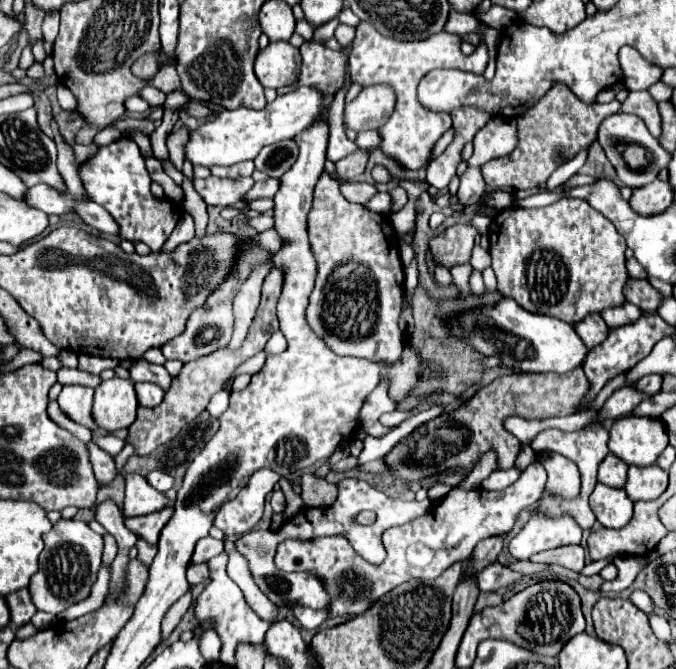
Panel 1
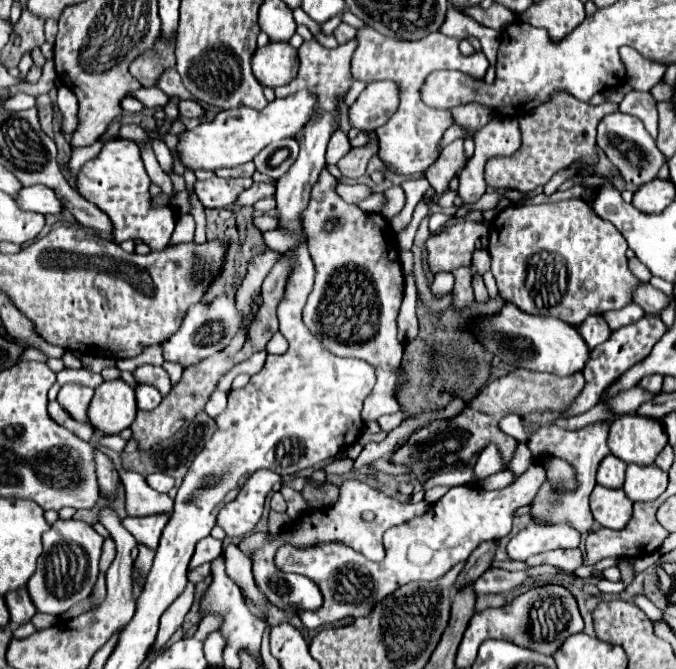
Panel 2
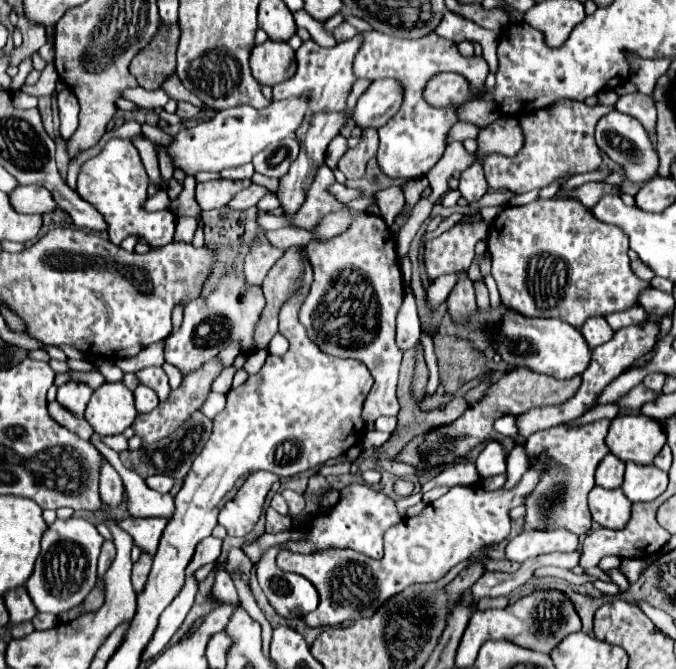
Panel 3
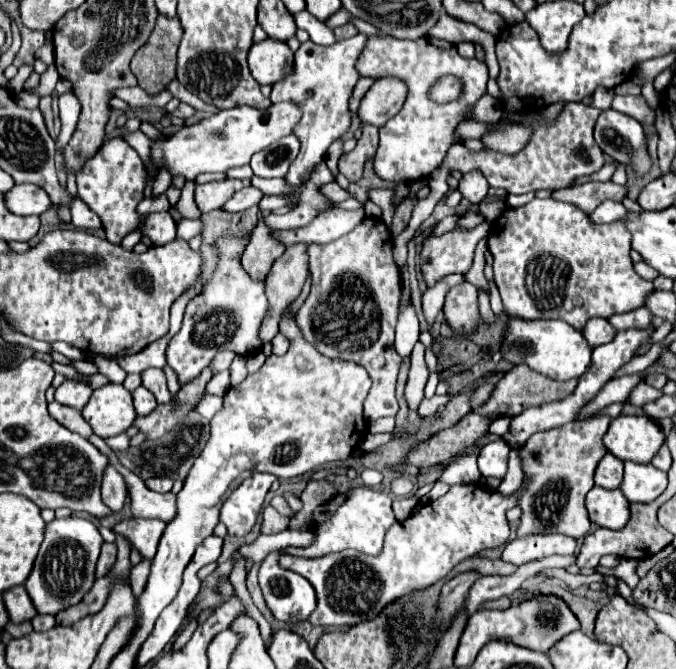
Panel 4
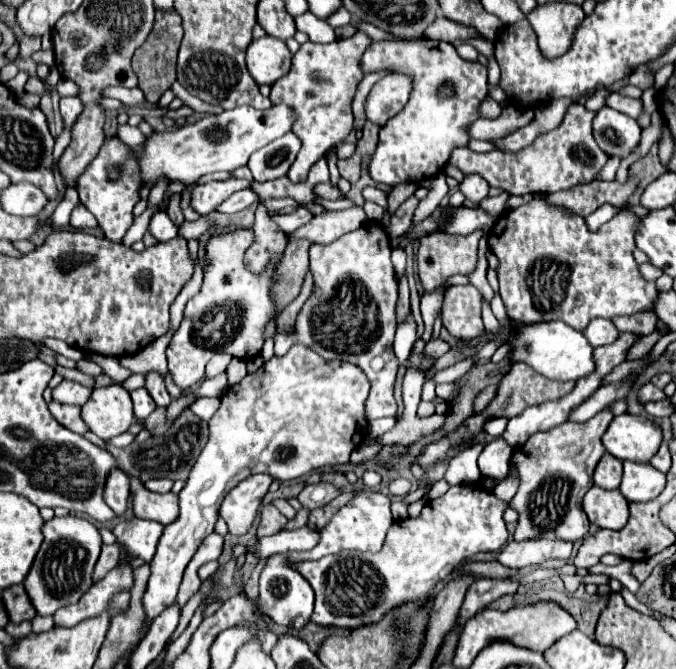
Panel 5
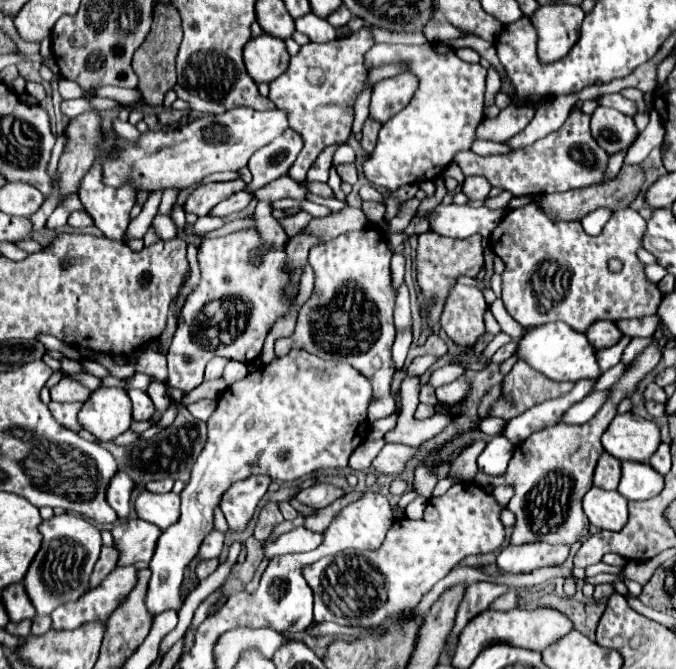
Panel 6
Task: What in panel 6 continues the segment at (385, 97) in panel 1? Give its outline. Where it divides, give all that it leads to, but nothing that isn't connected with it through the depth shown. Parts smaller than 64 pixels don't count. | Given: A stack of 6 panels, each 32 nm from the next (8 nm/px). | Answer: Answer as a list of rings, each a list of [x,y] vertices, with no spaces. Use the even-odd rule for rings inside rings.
[[[410,72],[380,80],[372,88],[370,118],[378,120],[380,124],[388,122],[388,118],[398,114],[408,104],[414,90],[416,90],[416,76],[412,76]]]

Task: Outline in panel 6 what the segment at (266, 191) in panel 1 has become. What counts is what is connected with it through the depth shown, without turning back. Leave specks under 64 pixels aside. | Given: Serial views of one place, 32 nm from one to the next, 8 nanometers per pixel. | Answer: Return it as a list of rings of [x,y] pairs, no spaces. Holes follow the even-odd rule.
[[[240,190],[240,192],[236,192],[236,194],[232,194],[228,200],[220,202],[220,204],[210,212],[210,216],[226,216],[226,214],[232,214],[232,212],[240,212],[240,210],[244,210],[244,208],[252,202],[252,198],[254,198],[254,194],[250,194],[250,192],[246,192],[246,190]]]

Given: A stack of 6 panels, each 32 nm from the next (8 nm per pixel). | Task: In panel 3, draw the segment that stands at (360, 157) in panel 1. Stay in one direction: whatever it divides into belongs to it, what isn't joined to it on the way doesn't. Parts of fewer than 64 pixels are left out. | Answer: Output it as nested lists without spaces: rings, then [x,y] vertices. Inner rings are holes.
[[[366,128],[366,130],[362,132],[362,136],[364,136],[362,144],[358,144],[358,146],[352,148],[352,150],[348,150],[348,152],[340,158],[340,162],[338,162],[338,168],[344,172],[344,176],[346,176],[348,180],[358,180],[358,178],[362,178],[364,172],[366,172],[368,160],[370,160],[372,156],[376,156],[376,152],[378,152],[378,134],[376,134],[376,130],[374,130],[374,128]]]

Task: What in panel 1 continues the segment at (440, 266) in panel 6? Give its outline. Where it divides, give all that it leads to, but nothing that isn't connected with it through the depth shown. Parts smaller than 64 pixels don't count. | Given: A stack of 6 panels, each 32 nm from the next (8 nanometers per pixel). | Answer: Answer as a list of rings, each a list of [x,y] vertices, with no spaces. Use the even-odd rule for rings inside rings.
[[[458,222],[446,228],[434,240],[430,240],[430,250],[434,260],[442,262],[446,268],[450,268],[452,264],[468,262],[476,234],[478,234],[476,228],[470,226],[468,222]]]

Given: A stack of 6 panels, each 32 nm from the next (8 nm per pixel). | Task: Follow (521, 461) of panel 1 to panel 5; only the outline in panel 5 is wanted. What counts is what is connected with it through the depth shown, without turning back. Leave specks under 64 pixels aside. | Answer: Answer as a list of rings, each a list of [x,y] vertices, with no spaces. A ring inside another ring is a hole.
[[[512,468],[512,470],[508,472],[508,476],[506,476],[502,482],[496,484],[494,492],[496,492],[496,496],[502,496],[502,500],[510,500],[510,498],[516,494],[518,484],[520,484],[518,472],[516,472],[516,468]]]

